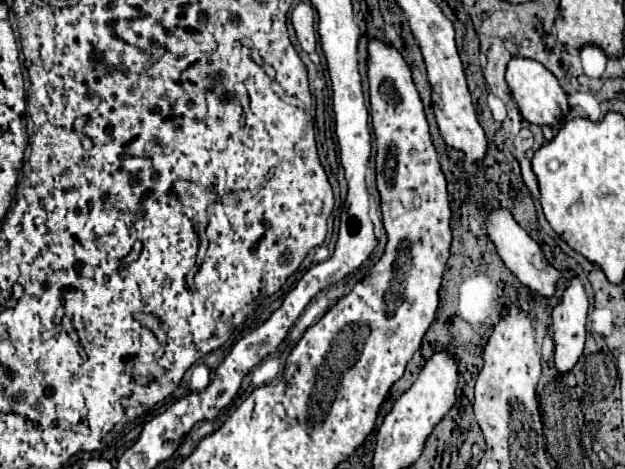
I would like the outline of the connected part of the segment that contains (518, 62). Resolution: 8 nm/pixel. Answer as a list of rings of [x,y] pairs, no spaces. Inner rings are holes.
[[[513,57],[507,65],[507,73],[505,79],[509,83],[511,95],[521,111],[521,115],[535,125],[557,125],[565,119],[565,115],[569,113],[569,103],[567,103],[567,95],[561,89],[557,77],[545,69],[539,61],[535,59],[527,59],[527,57]]]

